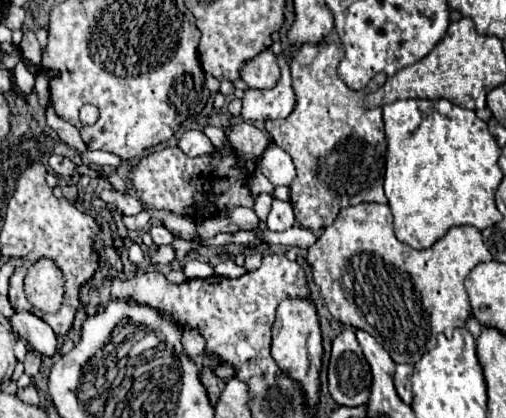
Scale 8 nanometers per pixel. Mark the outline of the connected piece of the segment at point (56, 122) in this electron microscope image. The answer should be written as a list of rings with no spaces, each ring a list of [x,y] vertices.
[[[53,106],[47,108],[47,124],[57,132],[57,136],[59,136],[67,146],[75,148],[75,150],[81,152],[81,154],[87,150],[87,146],[83,144],[83,140],[81,140],[81,136],[79,136],[79,128],[75,128],[75,126],[69,124],[69,122],[63,122],[63,120],[55,114]]]

